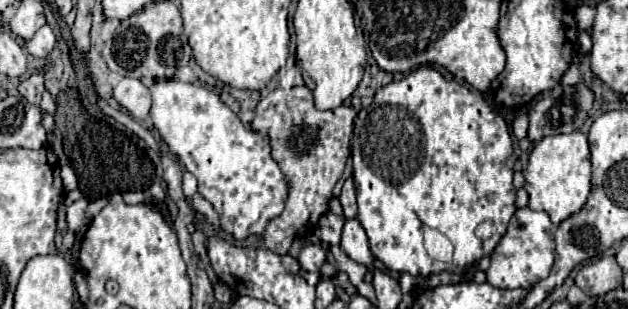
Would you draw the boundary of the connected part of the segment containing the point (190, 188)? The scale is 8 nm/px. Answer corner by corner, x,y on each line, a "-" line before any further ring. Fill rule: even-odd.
184,171
184,183
182,183
182,191
184,191
184,195
186,195
186,199
188,199
188,204
191,210
193,210
192,197
196,195
196,177
194,177
192,173
188,173
188,171

